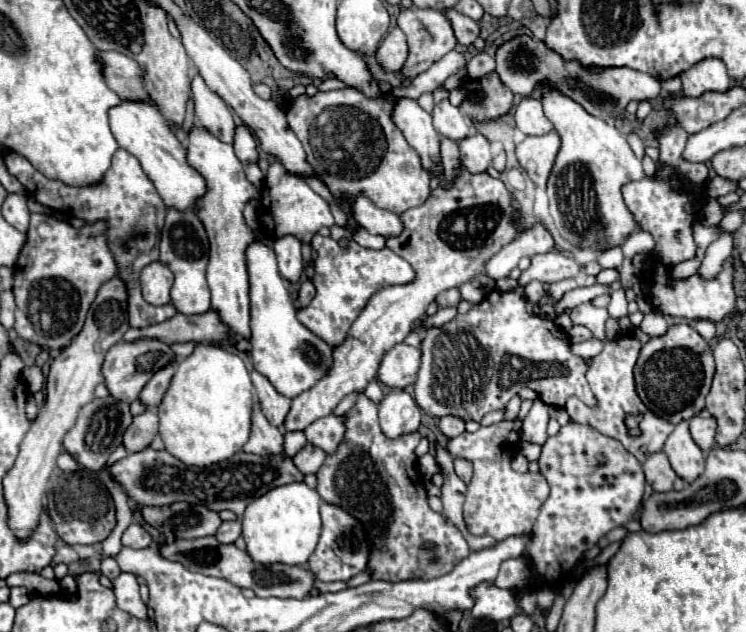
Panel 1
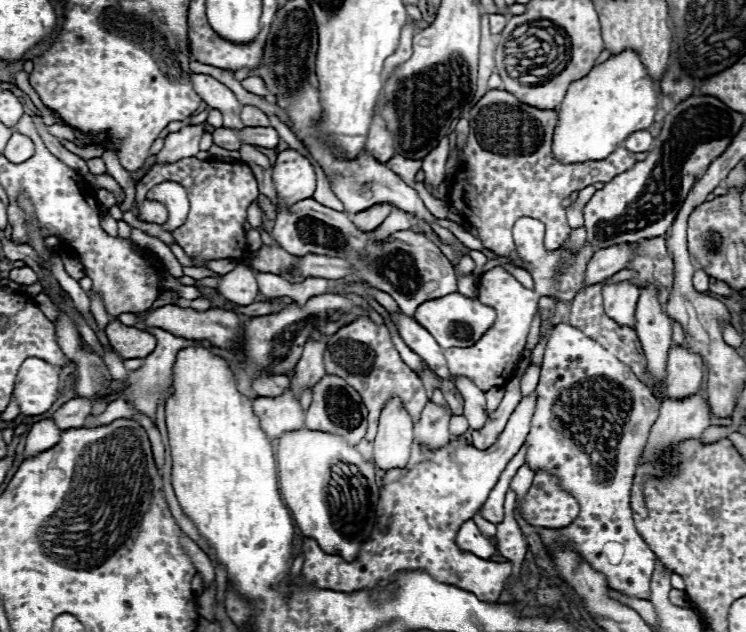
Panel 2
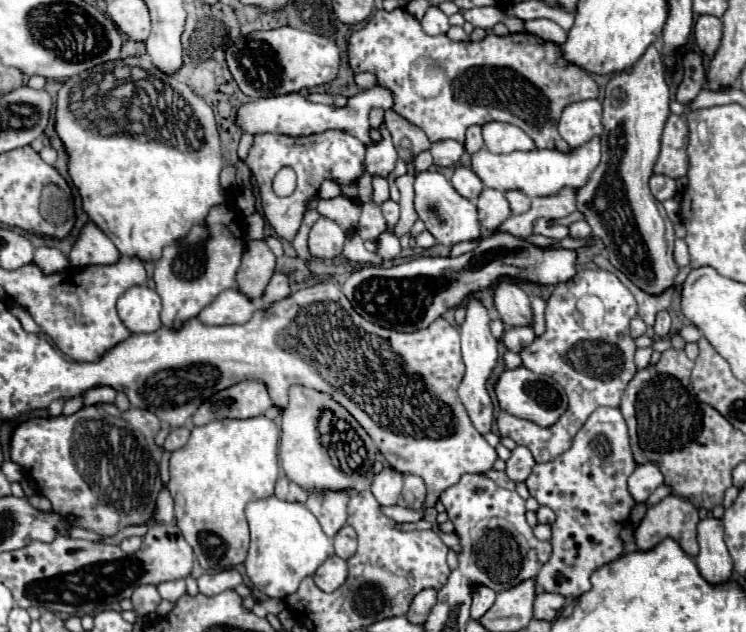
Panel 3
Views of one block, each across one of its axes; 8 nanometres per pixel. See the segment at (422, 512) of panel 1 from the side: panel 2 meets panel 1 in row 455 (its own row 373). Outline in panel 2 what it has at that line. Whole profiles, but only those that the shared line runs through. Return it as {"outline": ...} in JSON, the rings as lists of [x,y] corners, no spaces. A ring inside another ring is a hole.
{"outline":[[[360,316],[354,322],[350,322],[348,326],[342,326],[334,336],[328,338],[324,362],[326,362],[326,372],[328,374],[336,374],[336,376],[344,378],[364,398],[364,404],[366,404],[366,408],[370,412],[366,440],[374,440],[380,410],[382,410],[384,402],[392,394],[402,398],[402,402],[404,402],[406,410],[410,412],[412,420],[418,422],[418,418],[420,418],[420,414],[422,414],[422,410],[424,410],[424,406],[428,402],[426,388],[420,382],[420,378],[402,362],[398,350],[392,344],[390,332],[388,332],[388,328],[384,324],[378,326],[370,318]]]}

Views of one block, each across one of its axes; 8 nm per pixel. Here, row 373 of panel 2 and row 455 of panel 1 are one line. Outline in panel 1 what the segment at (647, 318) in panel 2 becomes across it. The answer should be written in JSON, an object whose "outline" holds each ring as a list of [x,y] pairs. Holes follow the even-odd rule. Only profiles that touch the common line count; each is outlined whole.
{"outline":[[[664,452],[650,454],[648,460],[642,466],[644,466],[646,482],[656,492],[668,492],[668,490],[672,490],[672,482],[676,478],[676,472],[672,470],[672,466],[670,466],[670,462],[668,462]]]}

